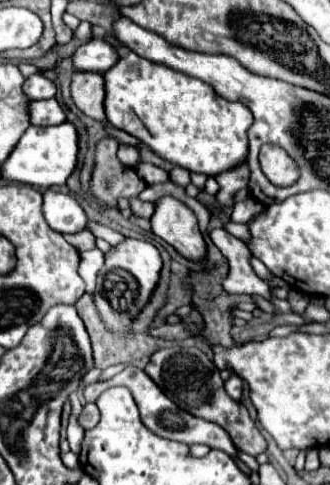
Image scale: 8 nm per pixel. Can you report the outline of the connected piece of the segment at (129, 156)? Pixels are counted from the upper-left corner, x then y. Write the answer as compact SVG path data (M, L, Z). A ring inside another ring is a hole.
M121 145L117 151L117 157L125 165L137 165L139 163L139 149L131 145Z

